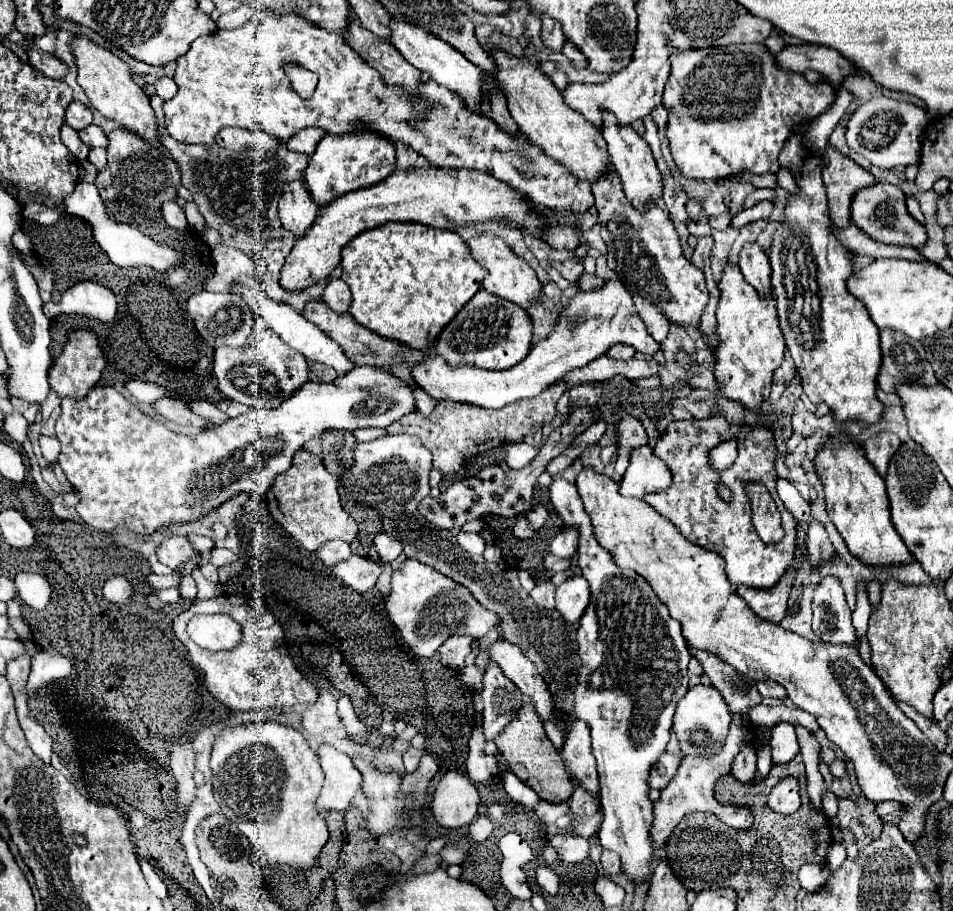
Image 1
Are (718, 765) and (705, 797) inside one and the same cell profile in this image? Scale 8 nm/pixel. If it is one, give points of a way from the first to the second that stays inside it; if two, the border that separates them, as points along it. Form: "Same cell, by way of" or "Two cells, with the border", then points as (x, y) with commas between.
Same cell, by way of (706, 781)

